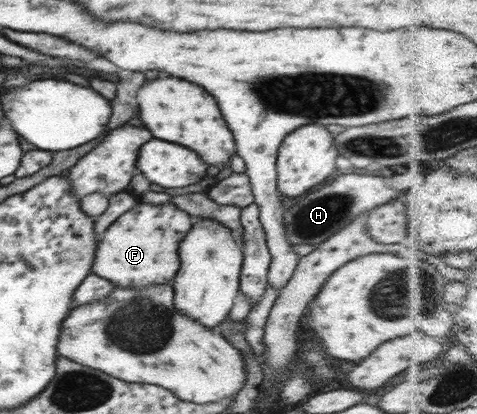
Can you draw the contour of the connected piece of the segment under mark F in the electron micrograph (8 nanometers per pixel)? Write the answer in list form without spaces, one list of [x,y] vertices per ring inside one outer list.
[[[136,205],[106,229],[100,247],[96,249],[92,271],[118,287],[168,285],[179,270],[178,245],[190,227],[192,221],[188,213],[174,205]]]

